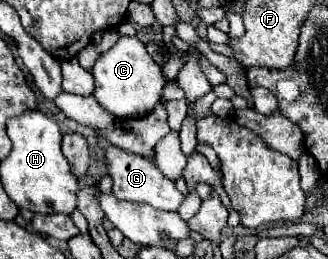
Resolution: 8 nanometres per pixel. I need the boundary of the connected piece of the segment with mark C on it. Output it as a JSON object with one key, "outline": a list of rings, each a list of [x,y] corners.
{"outline":[[[120,36],[108,52],[100,54],[92,68],[92,74],[96,80],[96,100],[118,118],[146,116],[160,102],[160,94],[166,84],[162,68],[152,60],[152,56],[146,52],[144,42],[136,36]]]}

